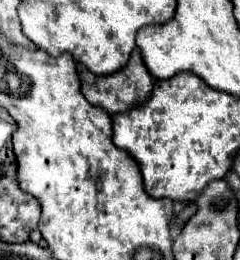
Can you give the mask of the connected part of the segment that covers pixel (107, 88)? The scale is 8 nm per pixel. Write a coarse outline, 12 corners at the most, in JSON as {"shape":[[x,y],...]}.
{"shape":[[139,48],[129,66],[95,76],[77,64],[83,96],[109,114],[149,100],[153,76]]}

